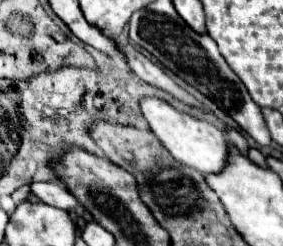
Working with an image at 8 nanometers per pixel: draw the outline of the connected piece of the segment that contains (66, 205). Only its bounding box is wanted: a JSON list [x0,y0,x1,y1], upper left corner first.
[29,181,83,215]

